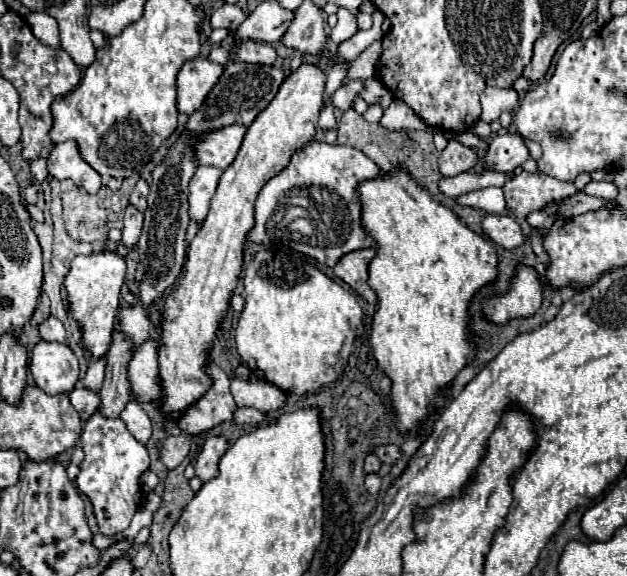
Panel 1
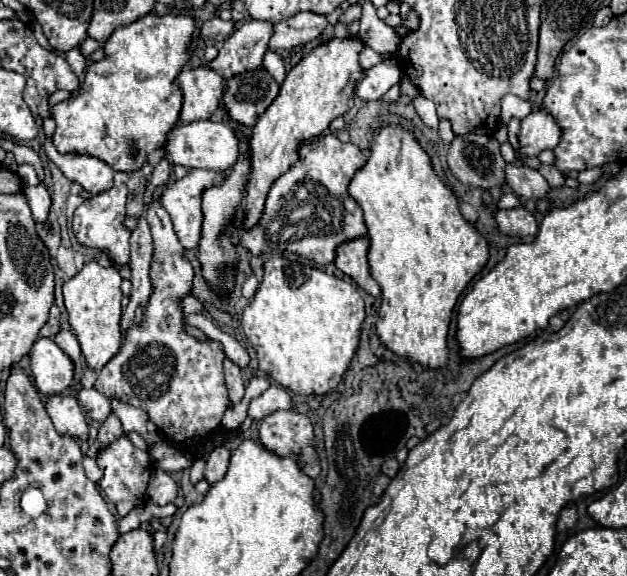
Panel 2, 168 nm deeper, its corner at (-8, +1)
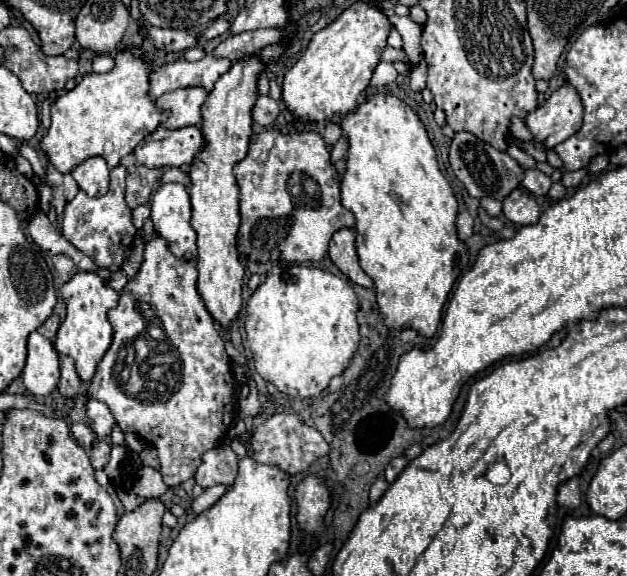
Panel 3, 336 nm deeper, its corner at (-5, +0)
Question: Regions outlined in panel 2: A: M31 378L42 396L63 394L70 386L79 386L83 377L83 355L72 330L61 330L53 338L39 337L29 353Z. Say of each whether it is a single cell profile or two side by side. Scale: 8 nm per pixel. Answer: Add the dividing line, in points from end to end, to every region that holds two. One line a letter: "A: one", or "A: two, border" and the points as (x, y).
A: two, border (53, 338), (57, 346), (73, 364), (72, 381), (74, 384)

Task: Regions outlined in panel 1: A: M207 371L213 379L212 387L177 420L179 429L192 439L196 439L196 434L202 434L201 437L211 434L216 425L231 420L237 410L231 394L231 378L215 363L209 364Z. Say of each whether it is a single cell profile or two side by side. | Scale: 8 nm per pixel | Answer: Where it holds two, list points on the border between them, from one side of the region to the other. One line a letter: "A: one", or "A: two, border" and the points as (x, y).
A: one

